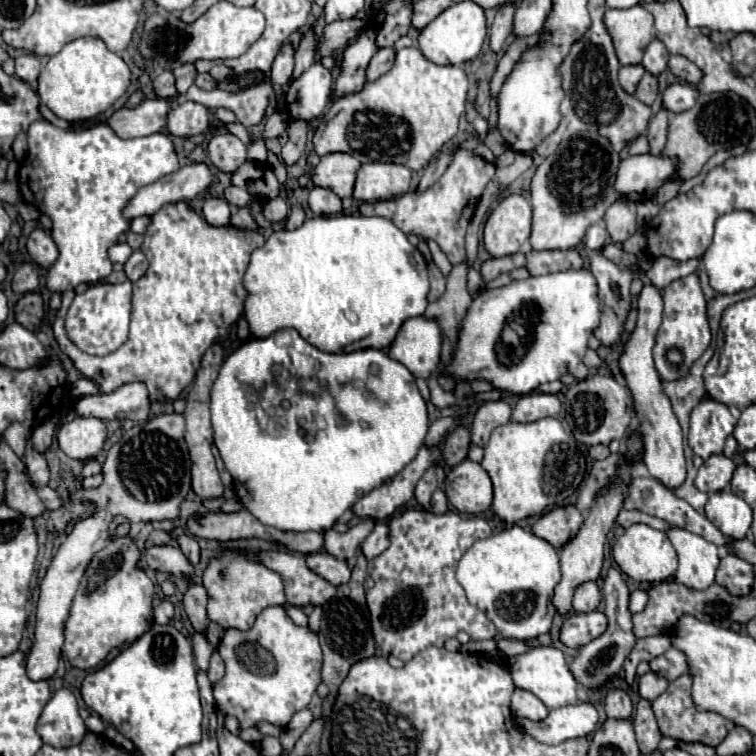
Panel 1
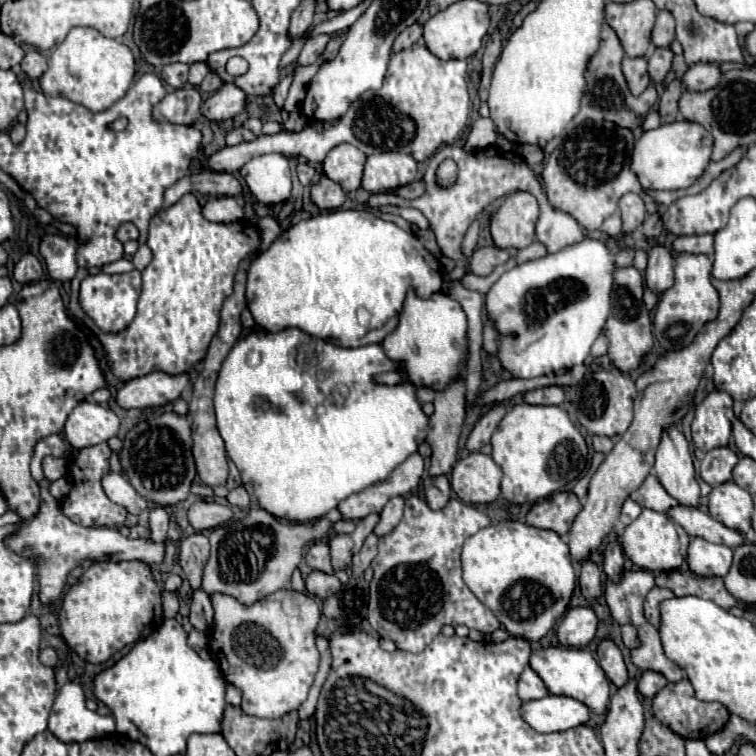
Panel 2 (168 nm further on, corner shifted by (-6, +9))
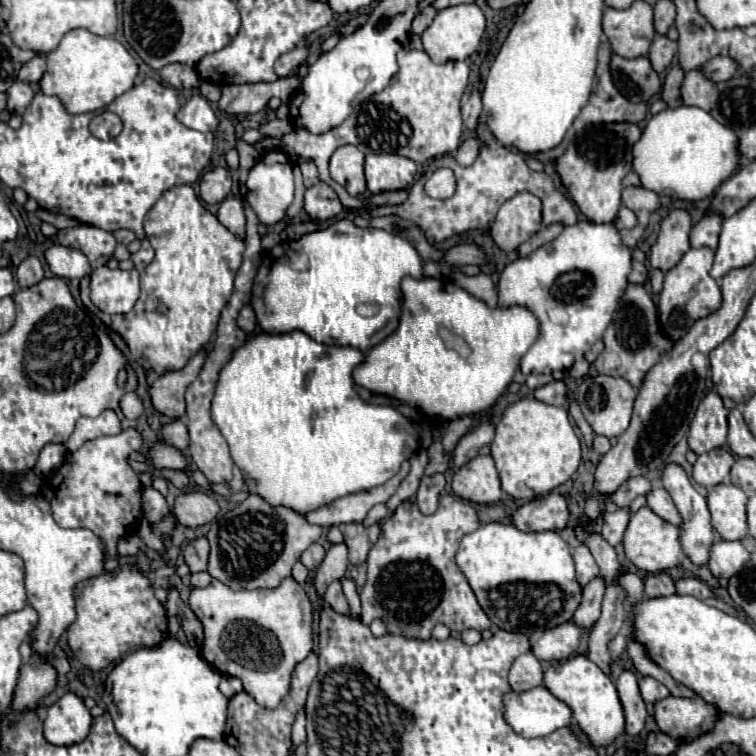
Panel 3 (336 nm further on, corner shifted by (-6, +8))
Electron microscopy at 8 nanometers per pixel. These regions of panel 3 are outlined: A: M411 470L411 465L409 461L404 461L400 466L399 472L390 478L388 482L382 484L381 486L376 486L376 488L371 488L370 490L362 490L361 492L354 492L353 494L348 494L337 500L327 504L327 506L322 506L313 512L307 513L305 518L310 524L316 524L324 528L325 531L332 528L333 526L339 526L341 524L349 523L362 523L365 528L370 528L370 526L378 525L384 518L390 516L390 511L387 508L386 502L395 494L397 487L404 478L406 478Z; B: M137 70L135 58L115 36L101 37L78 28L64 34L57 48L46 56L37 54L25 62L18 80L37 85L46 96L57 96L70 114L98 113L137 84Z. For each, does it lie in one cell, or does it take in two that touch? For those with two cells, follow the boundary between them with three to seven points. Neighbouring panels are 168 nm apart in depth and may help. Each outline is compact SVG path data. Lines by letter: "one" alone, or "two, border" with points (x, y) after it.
A: two, border (385, 504), (376, 504), (362, 519), (362, 522)
B: two, border (45, 56), (45, 70), (37, 84)

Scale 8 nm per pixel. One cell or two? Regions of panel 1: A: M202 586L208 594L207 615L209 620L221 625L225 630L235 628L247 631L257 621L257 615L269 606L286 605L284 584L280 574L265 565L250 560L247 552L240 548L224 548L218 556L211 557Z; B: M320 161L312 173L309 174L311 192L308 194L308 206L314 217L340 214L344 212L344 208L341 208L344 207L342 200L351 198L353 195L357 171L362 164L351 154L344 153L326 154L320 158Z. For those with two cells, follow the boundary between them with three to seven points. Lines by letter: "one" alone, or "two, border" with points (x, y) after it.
A: one
B: two, border (311, 186), (316, 185), (331, 189), (342, 199)

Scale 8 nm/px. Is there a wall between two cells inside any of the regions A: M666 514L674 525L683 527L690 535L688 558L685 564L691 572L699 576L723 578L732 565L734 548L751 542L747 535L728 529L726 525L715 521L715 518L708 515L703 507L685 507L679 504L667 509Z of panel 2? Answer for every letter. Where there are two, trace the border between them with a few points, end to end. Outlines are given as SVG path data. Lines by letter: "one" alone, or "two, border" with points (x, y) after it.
A: two, border (690, 537), (701, 536), (711, 542), (726, 544), (733, 548)

